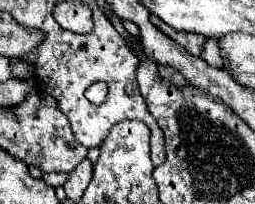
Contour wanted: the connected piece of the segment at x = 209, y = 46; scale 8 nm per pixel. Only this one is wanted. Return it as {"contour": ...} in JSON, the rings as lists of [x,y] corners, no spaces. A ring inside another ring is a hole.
{"contour":[[[207,39],[205,47],[203,47],[201,59],[205,59],[211,67],[221,67],[223,65],[223,61],[219,57],[219,47],[217,47],[217,41],[215,39]]]}

